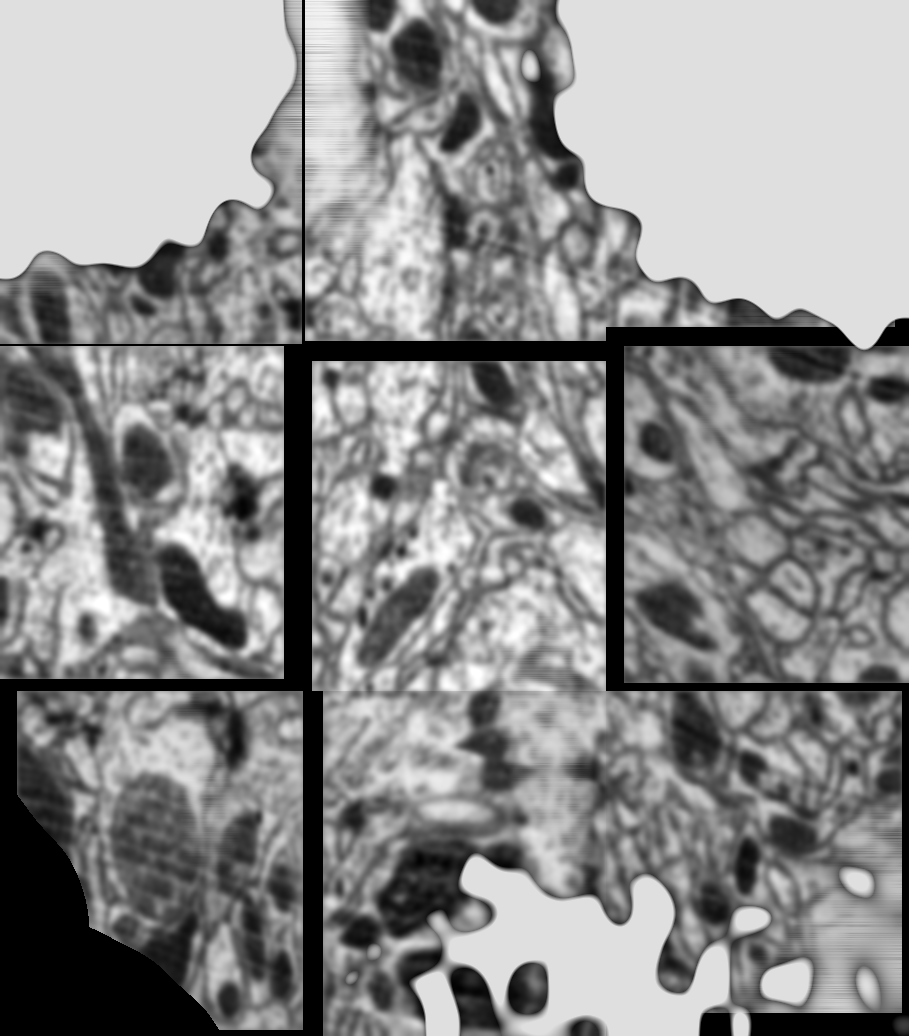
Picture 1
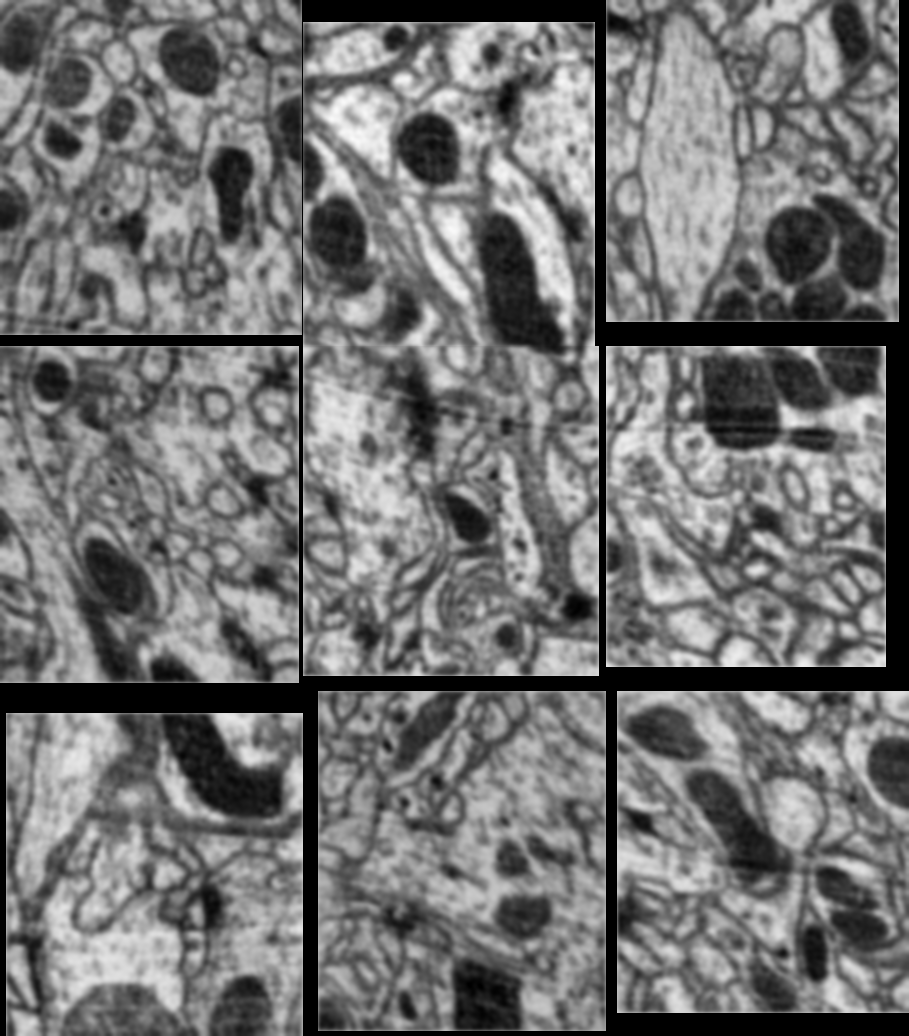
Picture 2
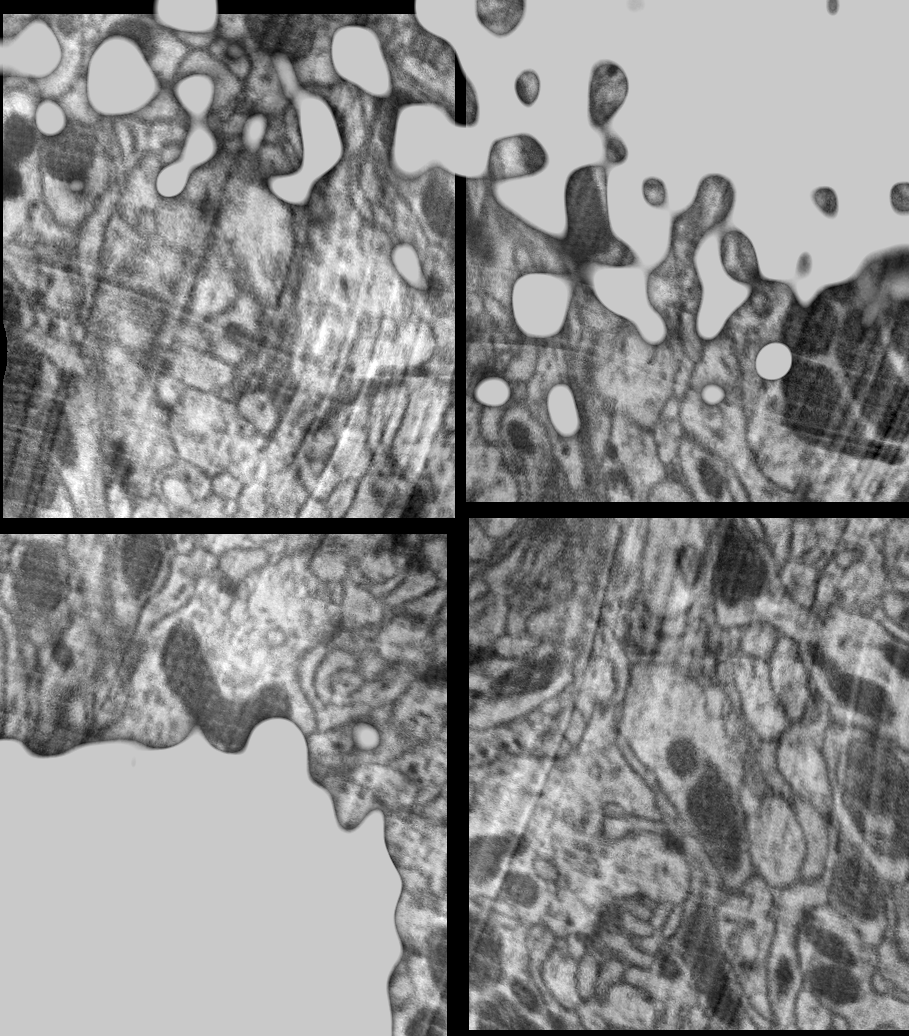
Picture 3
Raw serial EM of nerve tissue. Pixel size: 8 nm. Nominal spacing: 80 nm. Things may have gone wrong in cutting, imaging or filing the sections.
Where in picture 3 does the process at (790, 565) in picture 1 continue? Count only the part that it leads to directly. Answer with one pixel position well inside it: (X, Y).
(790, 684)

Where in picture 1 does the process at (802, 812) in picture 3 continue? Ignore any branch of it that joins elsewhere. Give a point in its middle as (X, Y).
(778, 719)

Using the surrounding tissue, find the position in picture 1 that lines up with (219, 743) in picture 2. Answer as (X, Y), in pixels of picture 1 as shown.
(200, 577)

